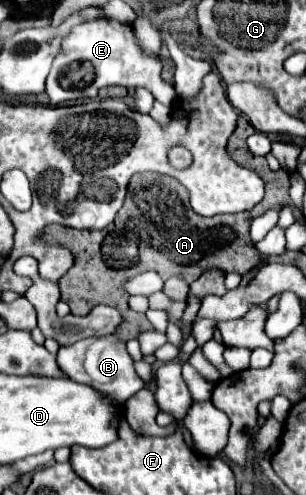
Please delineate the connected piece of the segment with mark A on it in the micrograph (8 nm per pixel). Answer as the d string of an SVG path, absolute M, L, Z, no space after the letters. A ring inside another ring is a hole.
M239 116L239 126L237 126L237 132L233 132L233 136L229 138L227 142L227 154L241 166L257 172L261 176L261 180L265 182L265 198L259 202L259 206L255 206L253 210L247 210L247 212L239 212L239 214L219 214L219 216L213 216L213 218L203 218L203 216L197 216L193 212L193 208L189 208L189 192L173 178L169 176L161 176L161 174L155 174L155 172L145 172L145 174L135 174L129 182L129 188L127 188L127 196L125 196L125 204L121 208L121 212L115 216L115 222L109 224L109 228L103 228L103 230L73 230L73 228L67 228L67 226L57 226L57 224L49 224L43 228L43 240L47 244L55 244L55 246L65 246L67 250L71 250L73 258L75 258L75 264L73 268L69 268L69 272L59 280L59 288L61 288L61 300L67 302L71 306L71 314L75 316L87 316L97 304L107 304L107 306L113 306L119 310L123 322L121 326L117 326L117 330L113 332L119 340L127 342L131 338L135 338L137 334L129 332L127 330L137 330L137 326L127 326L125 320L135 320L133 324L137 324L139 316L137 314L129 314L129 294L125 292L123 284L131 278L131 276L137 276L141 272L147 272L147 270L155 270L161 278L171 278L171 276L183 276L183 280L187 284L195 282L205 270L209 268L219 268L223 272L239 272L241 276L247 274L249 270L253 270L255 266L261 264L261 254L259 250L255 248L255 244L251 242L249 238L249 224L251 224L251 218L253 216L261 216L265 210L269 208L281 208L283 204L289 202L289 174L283 172L283 170L277 170L277 172L271 172L271 168L267 166L267 160L265 158L259 158L259 156L253 156L245 144L245 140L255 132L255 128L249 124L249 120L245 116ZM129 248L137 250L137 258L139 260L137 264L133 266L127 266L129 260L133 260L133 254L127 254Z

